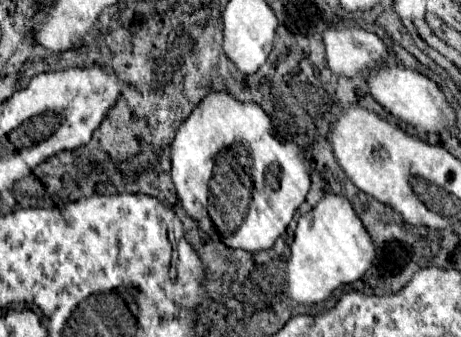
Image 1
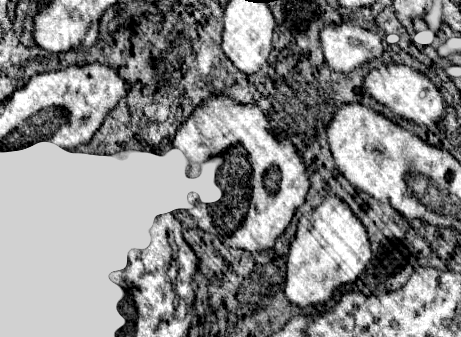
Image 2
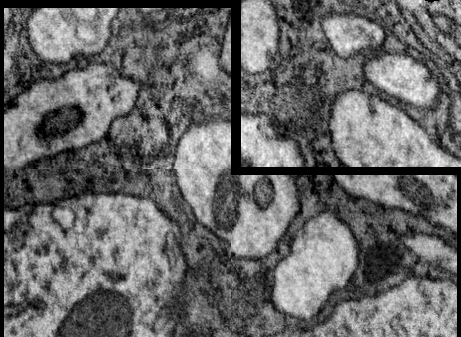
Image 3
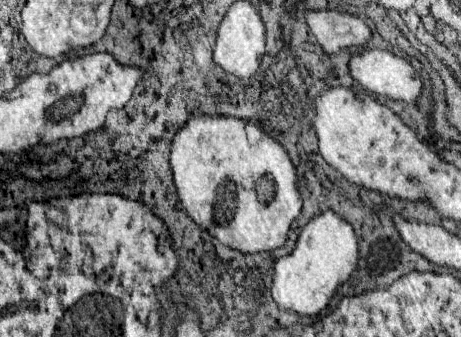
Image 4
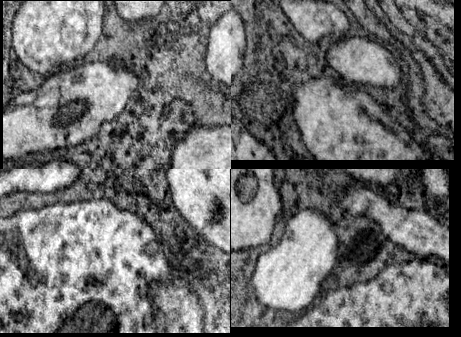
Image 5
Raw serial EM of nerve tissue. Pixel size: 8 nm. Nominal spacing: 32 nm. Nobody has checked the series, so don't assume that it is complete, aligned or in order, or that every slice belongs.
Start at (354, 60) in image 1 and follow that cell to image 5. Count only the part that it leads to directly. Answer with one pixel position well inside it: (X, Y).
(314, 19)

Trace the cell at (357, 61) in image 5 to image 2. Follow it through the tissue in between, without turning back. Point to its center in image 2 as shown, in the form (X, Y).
(410, 95)

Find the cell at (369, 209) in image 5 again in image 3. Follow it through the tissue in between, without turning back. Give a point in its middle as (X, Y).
(434, 251)

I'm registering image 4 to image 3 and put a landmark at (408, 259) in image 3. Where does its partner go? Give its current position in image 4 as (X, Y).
(413, 253)

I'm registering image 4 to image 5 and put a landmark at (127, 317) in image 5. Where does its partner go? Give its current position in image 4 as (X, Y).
(129, 311)

